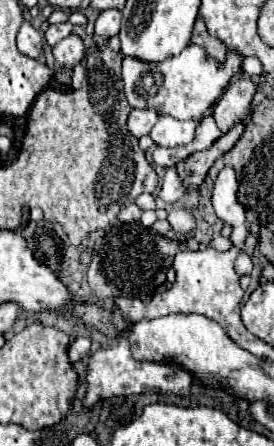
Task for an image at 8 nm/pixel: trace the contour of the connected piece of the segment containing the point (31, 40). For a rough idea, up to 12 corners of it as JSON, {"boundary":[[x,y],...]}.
{"boundary":[[23,22],[17,48],[25,56],[41,56],[41,32]]}

